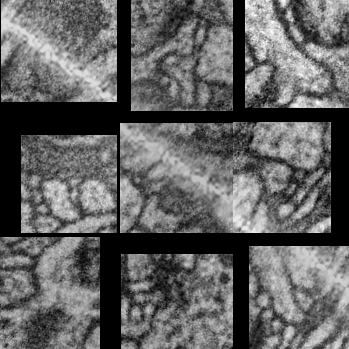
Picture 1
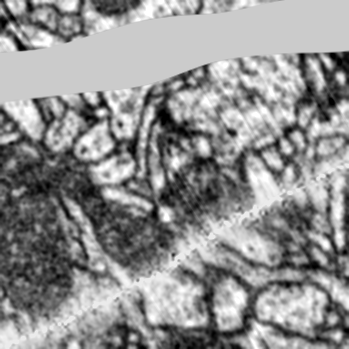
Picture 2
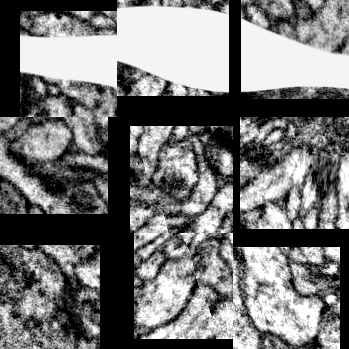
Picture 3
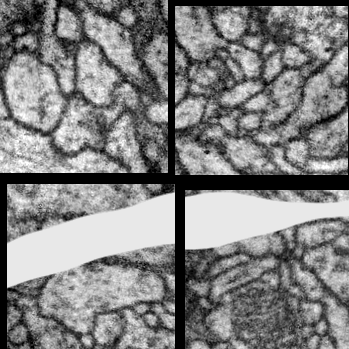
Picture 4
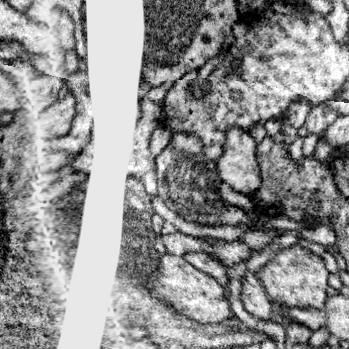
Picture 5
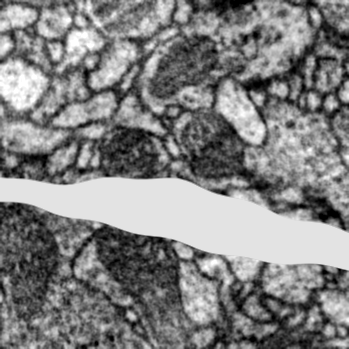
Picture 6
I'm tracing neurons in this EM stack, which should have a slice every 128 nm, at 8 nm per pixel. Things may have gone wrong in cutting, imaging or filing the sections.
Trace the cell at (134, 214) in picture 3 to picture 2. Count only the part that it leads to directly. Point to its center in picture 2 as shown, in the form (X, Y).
(121, 197)

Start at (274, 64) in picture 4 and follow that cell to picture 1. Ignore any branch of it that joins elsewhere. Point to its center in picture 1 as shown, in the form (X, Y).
(44, 223)

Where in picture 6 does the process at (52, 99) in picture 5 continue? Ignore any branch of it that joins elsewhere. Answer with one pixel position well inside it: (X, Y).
(78, 42)

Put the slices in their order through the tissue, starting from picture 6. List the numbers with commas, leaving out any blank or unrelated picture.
6, 5, 2, 1, 3, 4

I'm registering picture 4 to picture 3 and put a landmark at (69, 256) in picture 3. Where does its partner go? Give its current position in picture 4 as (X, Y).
(115, 59)

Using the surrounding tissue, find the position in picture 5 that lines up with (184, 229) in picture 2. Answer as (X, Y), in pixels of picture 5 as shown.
(157, 218)

